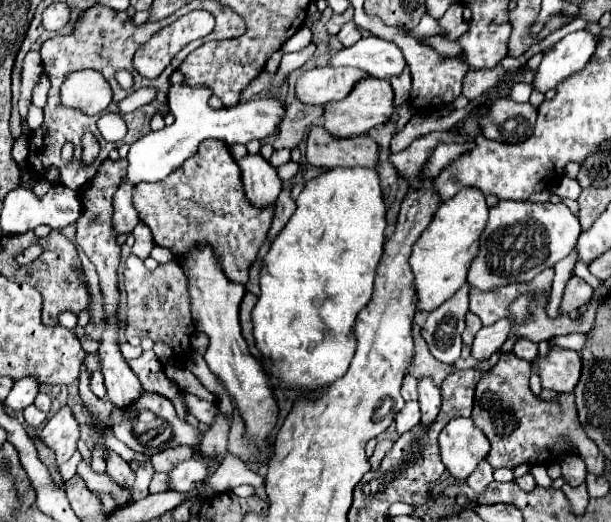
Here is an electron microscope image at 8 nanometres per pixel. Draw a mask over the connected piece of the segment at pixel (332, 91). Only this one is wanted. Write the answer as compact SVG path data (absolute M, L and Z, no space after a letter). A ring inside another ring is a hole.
M315 67L299 75L295 83L295 97L305 105L325 105L329 101L345 99L353 85L363 77L369 75L353 67Z

